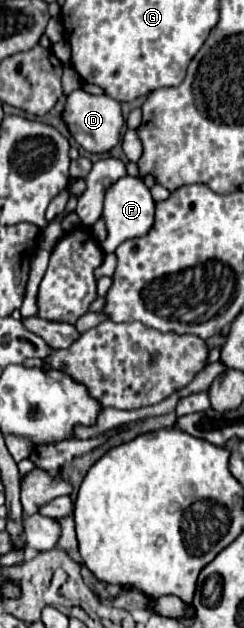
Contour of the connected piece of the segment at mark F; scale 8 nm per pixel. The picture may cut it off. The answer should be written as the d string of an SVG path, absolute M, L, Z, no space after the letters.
M125 176L119 182L115 182L107 192L105 192L105 206L103 206L103 218L107 224L107 240L101 244L101 248L109 254L115 252L115 248L131 238L141 238L145 236L155 220L155 202L149 194L149 188L143 184L141 178Z

